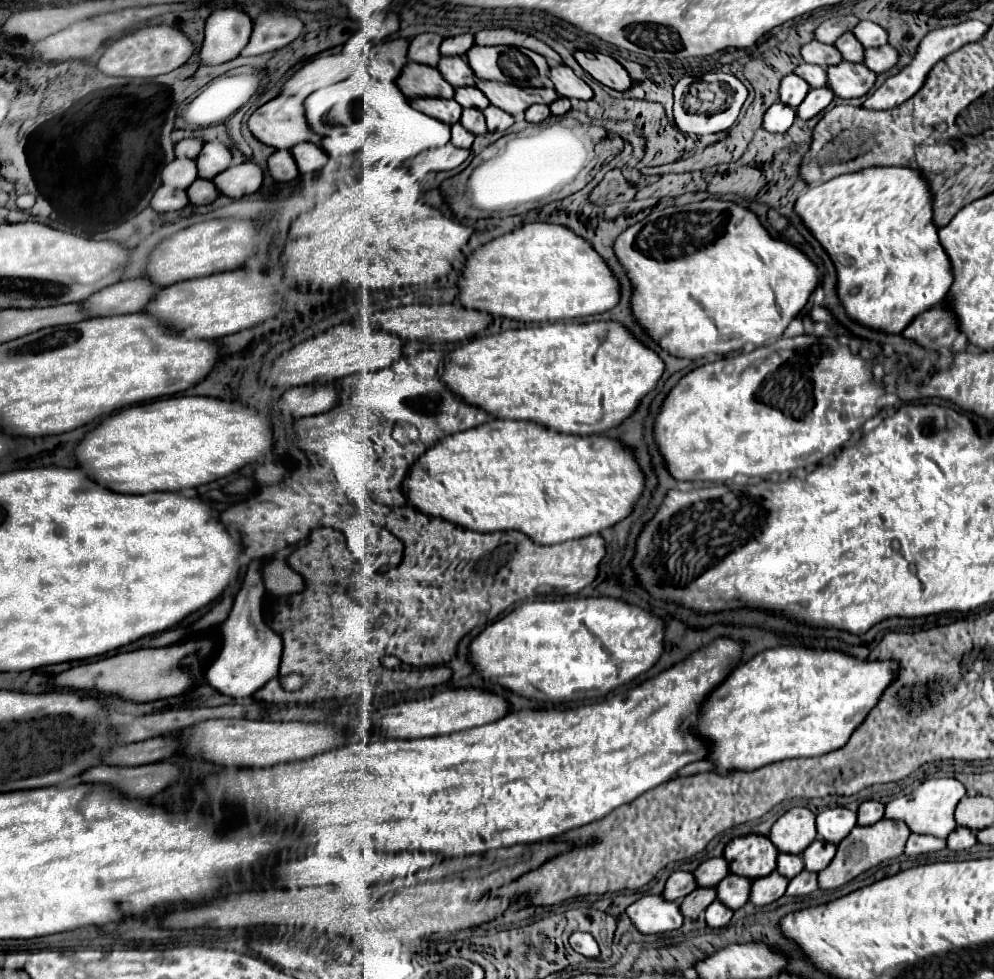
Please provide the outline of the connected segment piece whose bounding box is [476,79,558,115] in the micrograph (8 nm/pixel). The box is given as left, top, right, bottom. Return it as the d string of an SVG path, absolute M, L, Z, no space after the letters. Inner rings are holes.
M476 79L476 87L488 97L488 101L494 107L500 107L510 115L524 113L534 103L550 105L554 99L558 99L558 93L546 87L518 87L510 83L494 83L484 79Z

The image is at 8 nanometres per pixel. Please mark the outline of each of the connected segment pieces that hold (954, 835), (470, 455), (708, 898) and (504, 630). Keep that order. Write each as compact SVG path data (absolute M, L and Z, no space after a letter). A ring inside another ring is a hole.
M956 827L956 831L952 831L950 837L948 837L948 849L952 849L952 851L970 849L976 843L978 843L978 839L968 827Z
M496 419L484 425L478 425L470 431L462 431L456 435L450 435L446 439L442 439L440 443L436 443L434 447L430 447L426 451L426 455L422 455L412 471L410 477L404 481L404 491L406 491L406 499L410 505L414 505L416 509L434 515L434 517L442 517L446 521L458 523L466 529L472 531L480 531L480 533L492 533L492 531L522 531L528 537L532 537L536 543L542 545L554 545L554 543L564 543L564 541L572 541L572 539L580 539L586 535L594 535L600 533L602 529L608 529L612 525L616 525L618 521L626 519L632 511L634 505L638 503L638 499L642 497L646 487L646 477L642 473L642 467L636 461L636 455L632 453L632 449L628 445L624 445L618 439L612 437L602 437L602 435L566 435L566 433L558 433L558 431L550 431L548 427L534 423L534 421L514 421L514 419Z
M700 887L684 897L684 901L680 905L682 915L686 915L690 919L698 919L712 901L716 901L716 889L702 889Z
M570 597L570 599L554 599L554 601L534 601L534 603L522 603L520 607L516 607L514 611L510 611L502 619L488 625L472 641L470 657L472 657L472 663L476 665L476 671L492 683L498 683L498 685L502 685L514 693L520 693L524 697L530 697L530 699L542 699L542 701L550 701L550 703L566 703L566 701L582 701L582 699L602 697L602 695L610 693L610 689L616 689L624 683L630 683L634 677L646 673L664 653L664 635L666 635L666 623L662 617L658 617L652 611L646 611L642 607L636 607L624 599L614 599L614 597L580 597L578 599L578 597Z

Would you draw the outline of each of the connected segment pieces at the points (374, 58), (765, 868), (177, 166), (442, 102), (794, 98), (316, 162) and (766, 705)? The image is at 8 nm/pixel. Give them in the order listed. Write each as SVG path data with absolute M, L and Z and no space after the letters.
M388 39L374 45L366 55L366 65L376 79L396 79L402 67L408 63L410 39Z
M746 835L732 839L724 849L730 871L740 877L760 879L776 869L778 849L764 835Z
M174 159L162 171L162 183L178 189L188 189L198 179L198 167L192 159Z
M416 97L410 101L410 105L438 121L444 121L448 125L454 125L460 121L462 107L454 99L438 99L438 97Z
M786 75L780 83L780 101L790 107L798 107L808 93L810 85L804 79L798 79L798 75Z
M300 143L298 147L292 147L290 153L294 155L300 173L320 171L320 169L324 169L324 165L330 159L318 145L312 145L312 143Z
M782 645L766 649L744 665L736 667L728 679L716 687L694 719L694 731L710 741L710 755L718 769L752 771L768 763L792 757L818 757L842 747L854 729L862 725L868 711L876 707L882 691L898 675L894 661L868 661L834 649L814 649L806 645Z

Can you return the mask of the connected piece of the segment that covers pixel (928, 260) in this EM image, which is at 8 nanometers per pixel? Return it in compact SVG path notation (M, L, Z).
M866 167L812 185L798 197L794 211L830 253L838 271L838 295L846 313L866 327L900 333L916 315L942 301L954 283L954 269L934 225L930 185L910 167Z

